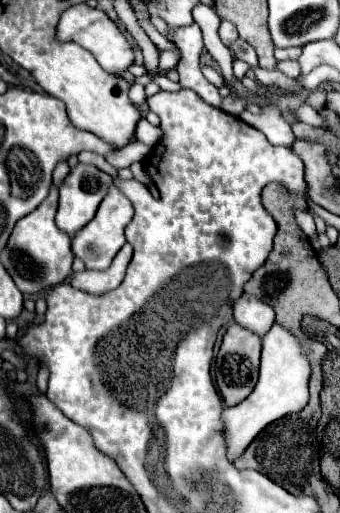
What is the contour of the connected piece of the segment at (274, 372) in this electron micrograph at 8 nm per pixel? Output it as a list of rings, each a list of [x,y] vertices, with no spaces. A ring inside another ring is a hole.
[[[274,323],[272,329],[262,337],[262,361],[260,361],[260,379],[256,389],[236,407],[226,407],[222,413],[226,425],[226,447],[228,459],[234,461],[246,445],[272,421],[298,413],[308,403],[308,377],[310,377],[310,359],[308,351],[302,347],[298,337],[280,323]]]

